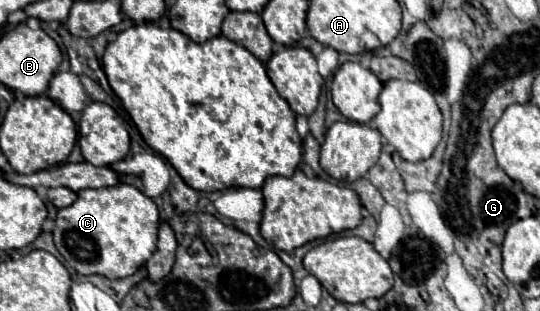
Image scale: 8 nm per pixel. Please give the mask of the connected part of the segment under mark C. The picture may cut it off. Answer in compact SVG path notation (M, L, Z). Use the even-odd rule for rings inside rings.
M117 184L79 190L77 200L57 212L53 240L59 254L79 274L101 274L115 280L131 276L149 260L157 246L157 228L159 210L155 202L135 186Z

